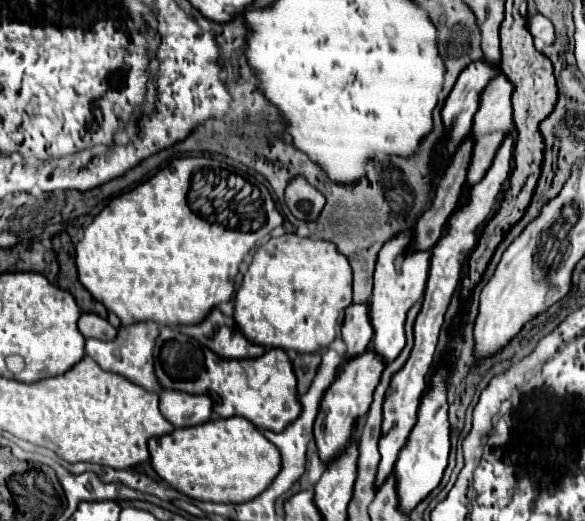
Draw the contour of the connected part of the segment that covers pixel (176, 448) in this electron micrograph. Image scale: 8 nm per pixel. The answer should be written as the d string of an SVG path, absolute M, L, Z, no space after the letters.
M220 418L192 428L176 428L170 434L148 440L154 472L178 492L204 502L246 502L276 478L280 452L248 420Z

